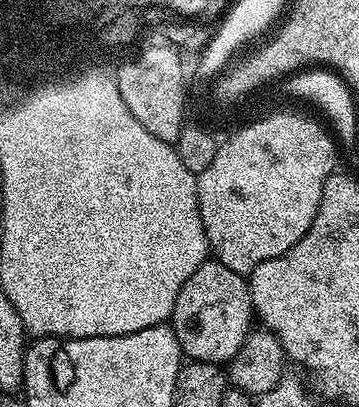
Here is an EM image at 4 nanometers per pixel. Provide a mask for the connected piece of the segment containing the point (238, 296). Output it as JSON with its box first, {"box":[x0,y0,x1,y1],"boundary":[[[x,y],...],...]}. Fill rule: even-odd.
{"box":[172,260,255,363],"boundary":[[[208,260],[188,276],[172,315],[176,340],[183,355],[196,362],[229,363],[240,352],[240,344],[248,337],[255,317],[254,306],[250,303],[250,284],[243,275],[224,268],[217,260]]]}

